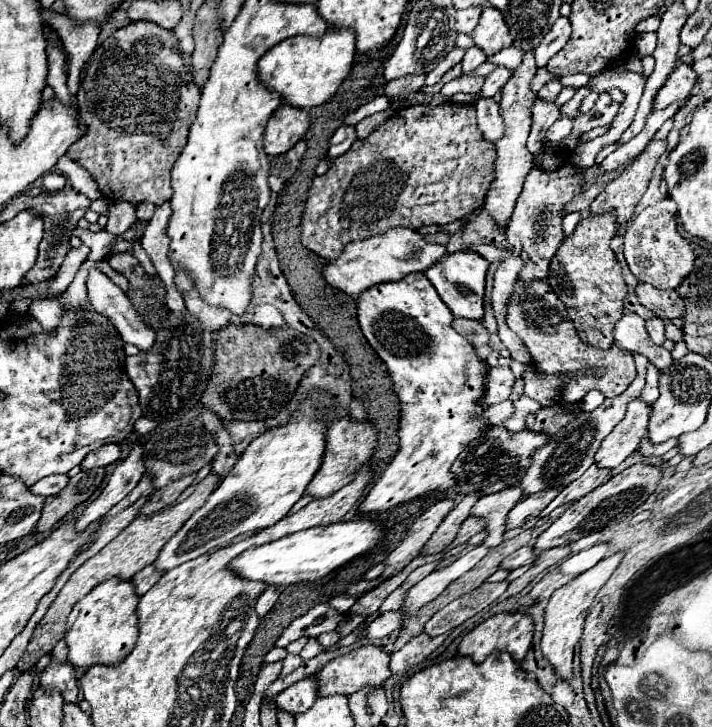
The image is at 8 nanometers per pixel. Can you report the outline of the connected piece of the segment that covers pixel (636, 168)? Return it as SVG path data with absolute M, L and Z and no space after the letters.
M666 139L652 141L632 165L628 165L616 179L612 179L604 187L604 191L592 201L590 211L606 213L614 209L618 223L624 225L632 217L636 203L644 195L648 181L652 177L652 169L664 151L666 151Z

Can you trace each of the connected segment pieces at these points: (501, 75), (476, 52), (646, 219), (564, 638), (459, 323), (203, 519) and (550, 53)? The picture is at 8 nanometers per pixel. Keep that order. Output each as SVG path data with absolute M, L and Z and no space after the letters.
M498 65L498 67L486 77L486 83L484 83L484 87L482 87L482 95L484 95L484 97L494 97L496 91L502 89L506 81L508 81L508 69L502 67L502 65Z
M470 47L462 59L462 71L470 71L478 65L482 65L486 61L486 53L482 53L482 49L476 49L476 47Z
M658 207L642 209L626 229L624 257L638 281L650 283L658 289L676 289L694 267L694 253L686 239L676 231L676 217Z
M622 553L610 555L610 557L602 559L600 563L596 563L592 569L588 569L586 573L582 573L576 579L572 579L570 583L566 583L564 587L556 589L556 593L552 593L546 613L544 613L544 631L542 631L540 649L542 649L544 659L552 665L558 679L562 679L562 681L572 679L572 657L574 657L574 649L582 637L584 619L588 615L588 609L590 609L596 593L610 579L610 575L614 573L614 569L618 567L620 561L622 561Z
M454 319L452 327L460 335L464 335L474 347L480 347L480 345L488 343L488 331L484 329L484 325L480 321L474 321L474 319Z
M312 393L308 401L300 405L296 419L288 421L282 427L268 429L264 437L256 437L256 441L248 445L248 449L242 453L232 471L220 481L208 501L198 511L194 511L192 517L168 539L154 567L166 573L180 563L186 563L198 555L208 553L210 549L230 543L238 535L264 529L288 515L320 467L320 457L324 455L326 443L326 427L324 421L320 421L324 417L316 413L316 409L324 409L330 403L332 397L328 393Z
M560 17L554 23L554 27L548 31L548 35L542 39L542 43L534 49L536 66L544 67L548 63L548 59L554 57L566 45L568 37L570 37L570 21L568 21L568 17Z

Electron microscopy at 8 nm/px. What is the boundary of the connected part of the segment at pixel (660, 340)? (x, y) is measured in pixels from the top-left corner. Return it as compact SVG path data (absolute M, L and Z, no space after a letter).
M658 317L648 319L648 321L646 321L646 329L648 329L650 339L652 339L656 345L664 345L666 335L664 335L664 321L662 321L662 319L658 319Z

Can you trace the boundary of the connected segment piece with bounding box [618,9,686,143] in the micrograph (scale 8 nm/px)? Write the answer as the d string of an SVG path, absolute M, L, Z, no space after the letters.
M684 9L684 15L674 15L674 29L658 29L656 31L658 33L658 45L656 45L656 49L652 53L654 59L656 59L654 71L652 71L652 75L646 81L646 87L644 87L638 111L634 115L634 121L624 131L624 135L618 139L618 143L630 141L634 135L638 135L644 129L646 119L648 119L650 111L654 109L656 93L660 91L660 87L666 83L668 75L676 67L676 61L678 61L676 53L678 53L678 47L680 47L680 29L682 29L684 23L686 23L686 9Z

